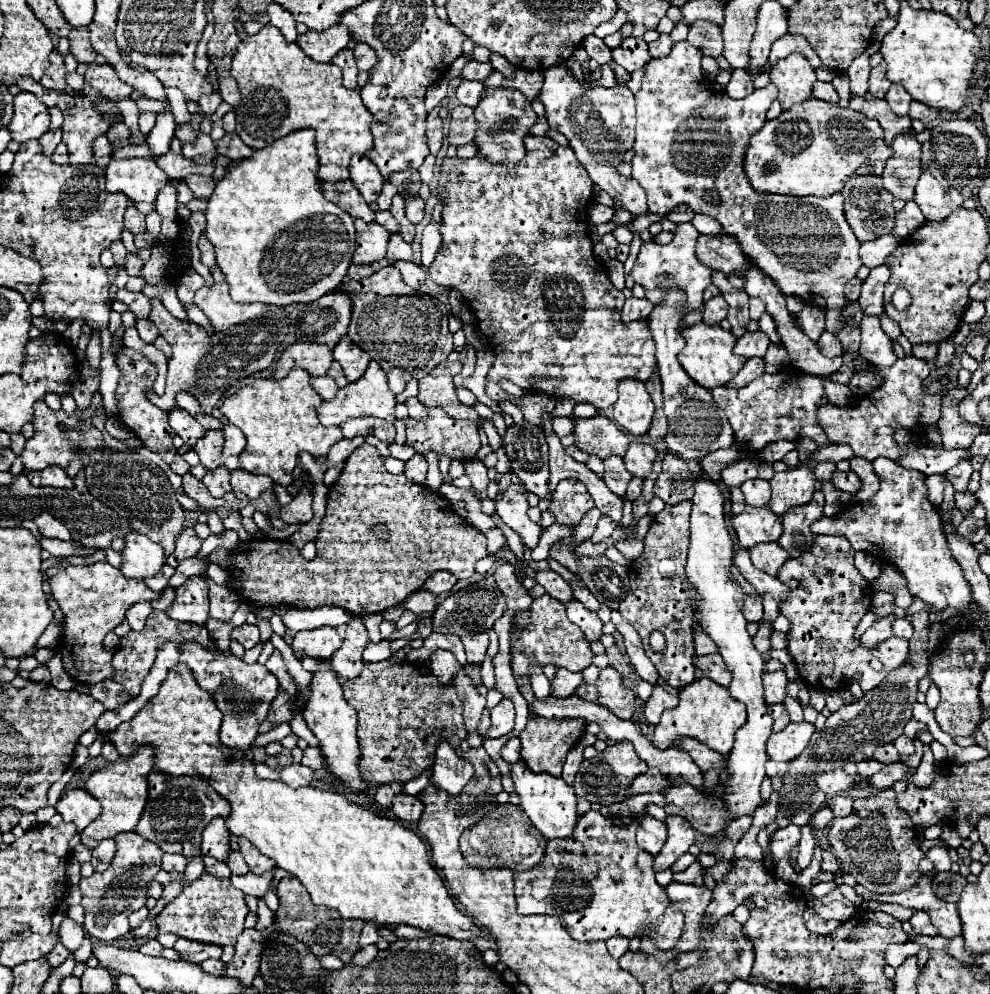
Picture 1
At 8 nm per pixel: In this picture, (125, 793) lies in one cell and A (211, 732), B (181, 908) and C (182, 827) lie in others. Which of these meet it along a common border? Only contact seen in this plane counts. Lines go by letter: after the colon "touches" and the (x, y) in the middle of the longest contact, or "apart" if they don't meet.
A: touches (139, 748)
B: apart
C: touches (147, 799)

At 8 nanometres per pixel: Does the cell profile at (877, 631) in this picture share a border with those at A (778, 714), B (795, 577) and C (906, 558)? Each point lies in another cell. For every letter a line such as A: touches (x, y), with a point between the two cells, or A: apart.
A: apart
B: touches (873, 646)
C: apart

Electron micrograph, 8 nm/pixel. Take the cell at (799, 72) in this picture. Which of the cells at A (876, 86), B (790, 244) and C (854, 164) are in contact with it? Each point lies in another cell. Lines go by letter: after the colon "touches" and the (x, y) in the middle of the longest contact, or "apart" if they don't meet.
A: apart
B: touches (777, 88)
C: touches (797, 104)

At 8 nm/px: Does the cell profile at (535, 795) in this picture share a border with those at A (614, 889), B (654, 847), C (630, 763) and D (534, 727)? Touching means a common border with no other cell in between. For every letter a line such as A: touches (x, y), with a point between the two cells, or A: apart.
A: touches (565, 836)
B: apart
C: touches (574, 792)
D: touches (538, 772)

